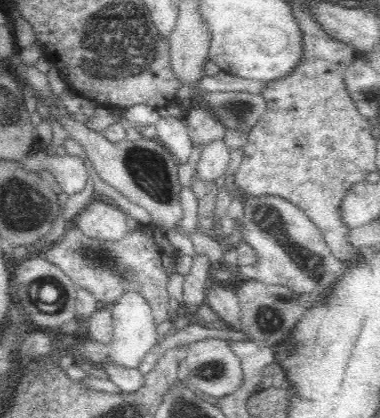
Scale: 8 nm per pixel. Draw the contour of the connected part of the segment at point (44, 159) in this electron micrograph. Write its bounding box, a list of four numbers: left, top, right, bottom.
[20,147,90,195]

